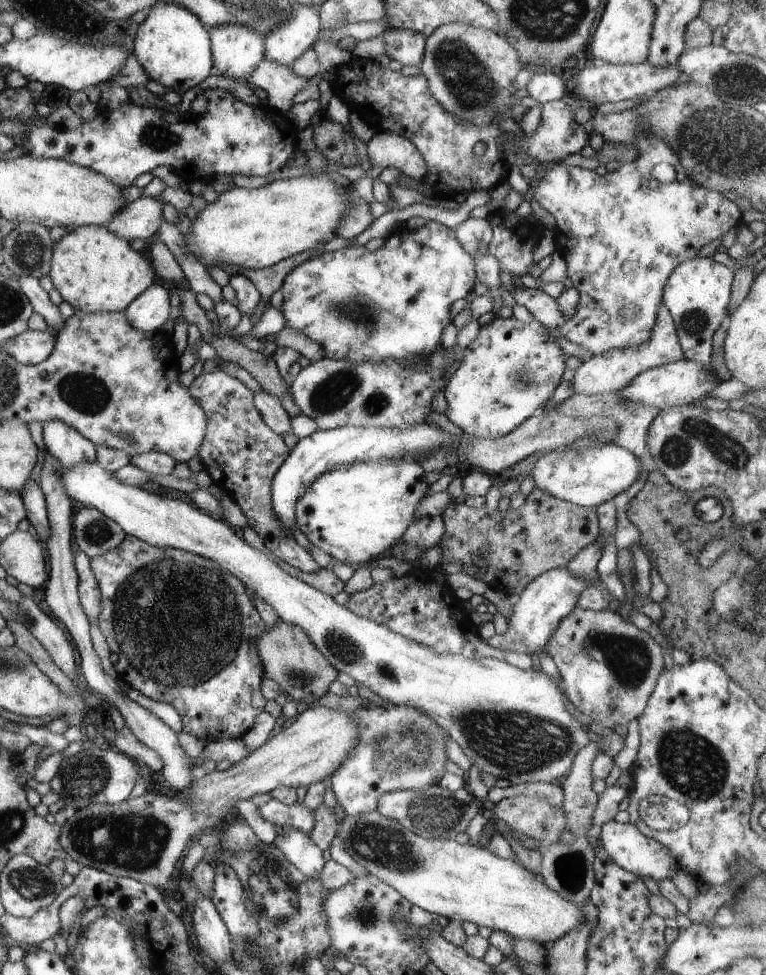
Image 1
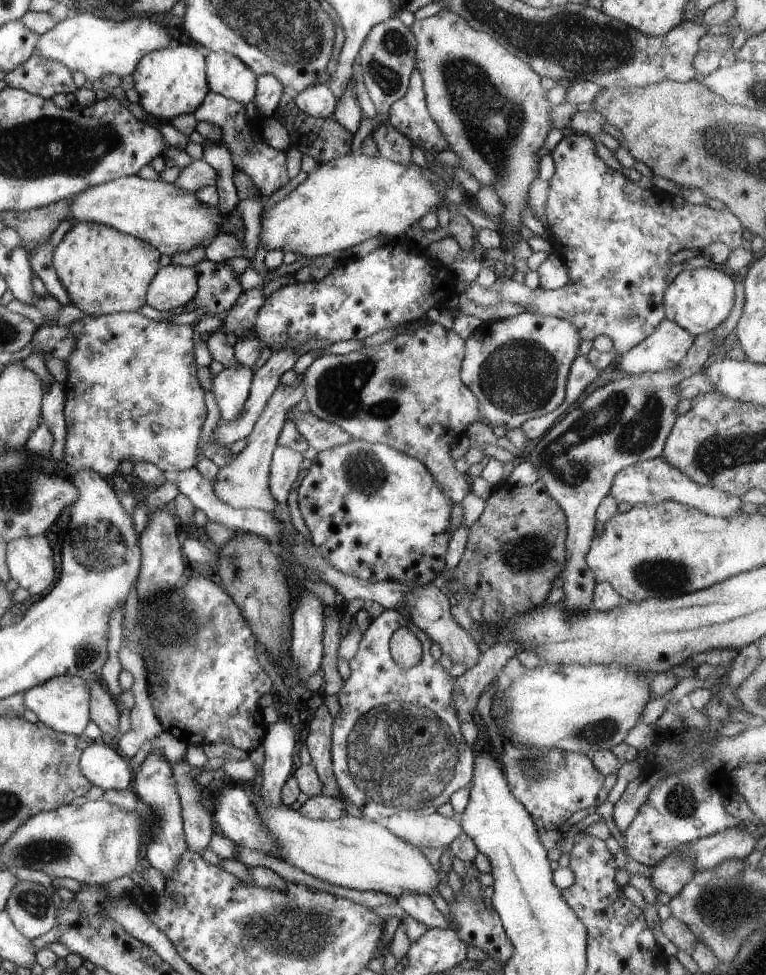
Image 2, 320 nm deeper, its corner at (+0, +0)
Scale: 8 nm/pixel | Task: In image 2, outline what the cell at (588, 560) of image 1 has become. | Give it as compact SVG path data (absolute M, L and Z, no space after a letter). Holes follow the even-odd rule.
M660 456L621 470L615 476L611 491L598 505L595 515L597 520L605 523L619 511L618 503L620 502L628 502L633 507L637 504L653 505L662 501L682 503L687 507L694 507L704 514L715 517L729 517L736 513L743 513L740 509L742 500L739 496L718 490L710 485L701 485L694 482Z

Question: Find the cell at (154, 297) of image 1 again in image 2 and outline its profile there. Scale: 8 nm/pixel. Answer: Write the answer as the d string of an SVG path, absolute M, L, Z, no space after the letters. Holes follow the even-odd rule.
M169 263L158 269L147 288L146 304L162 312L184 307L198 288L194 267Z

